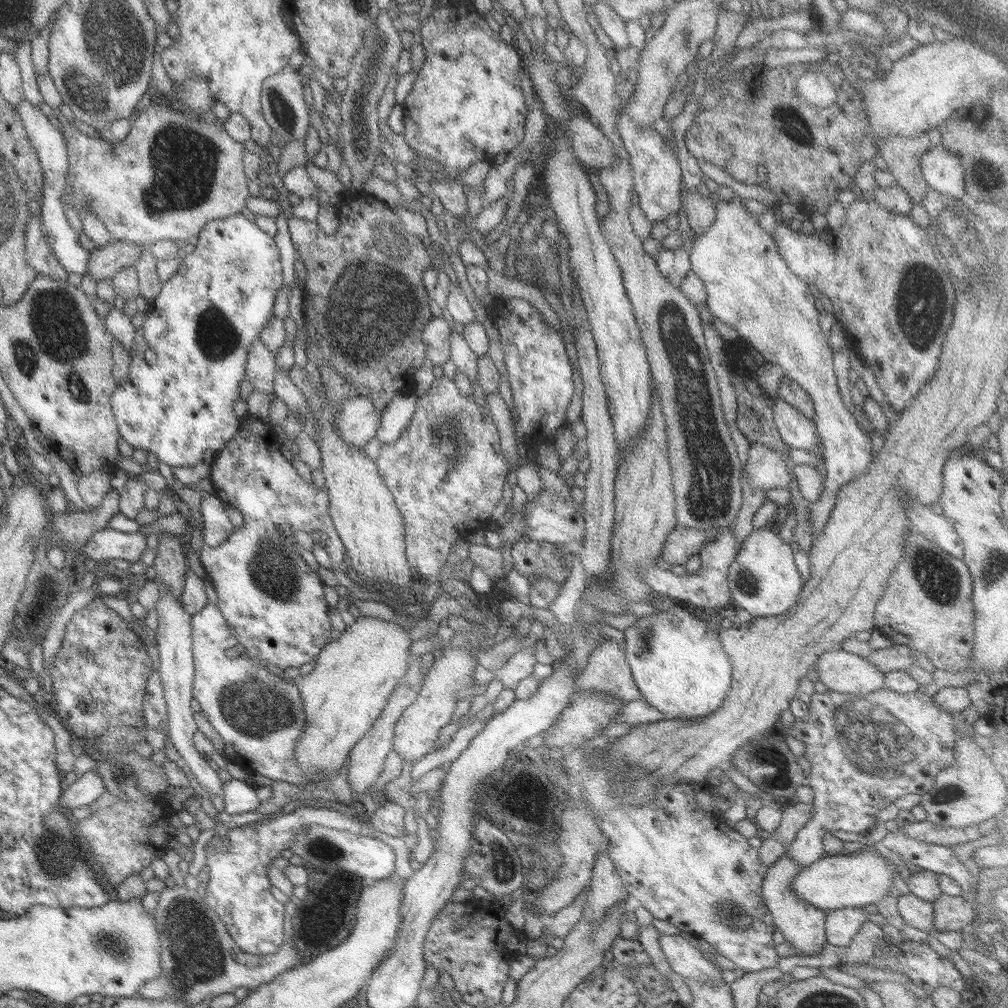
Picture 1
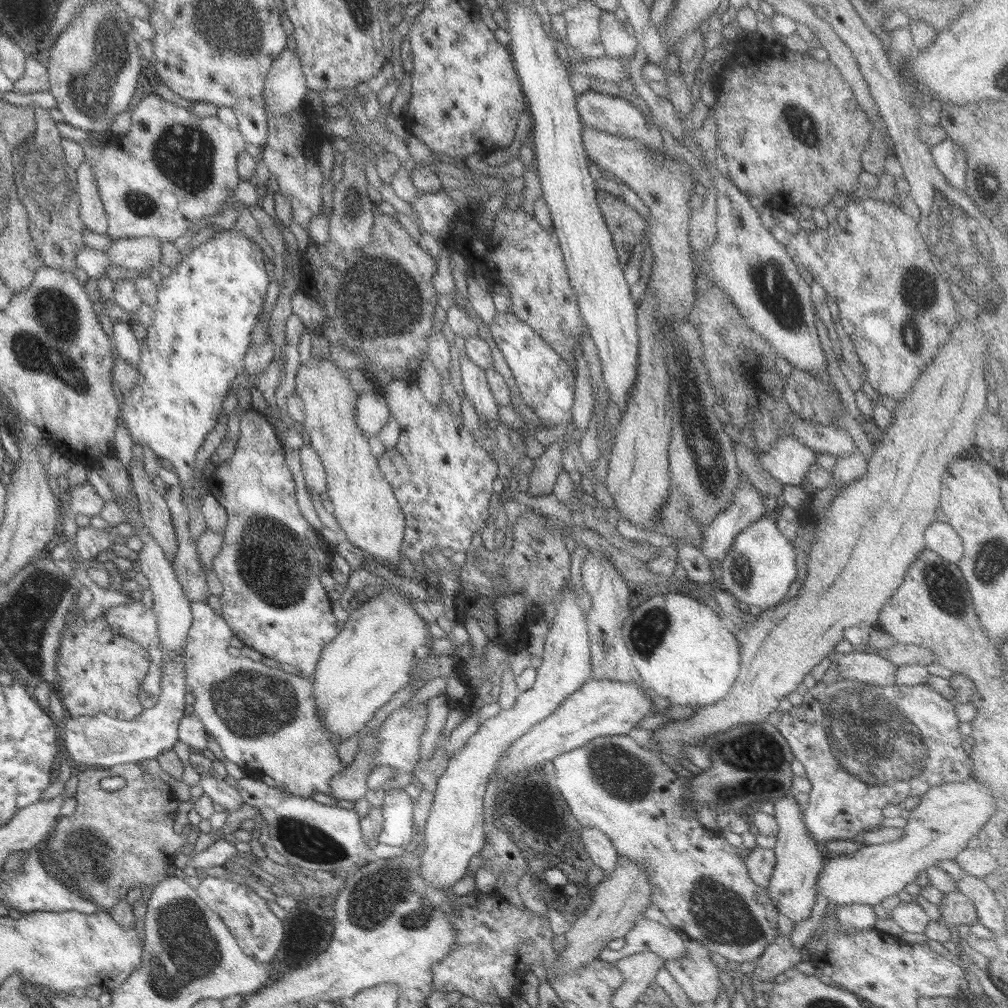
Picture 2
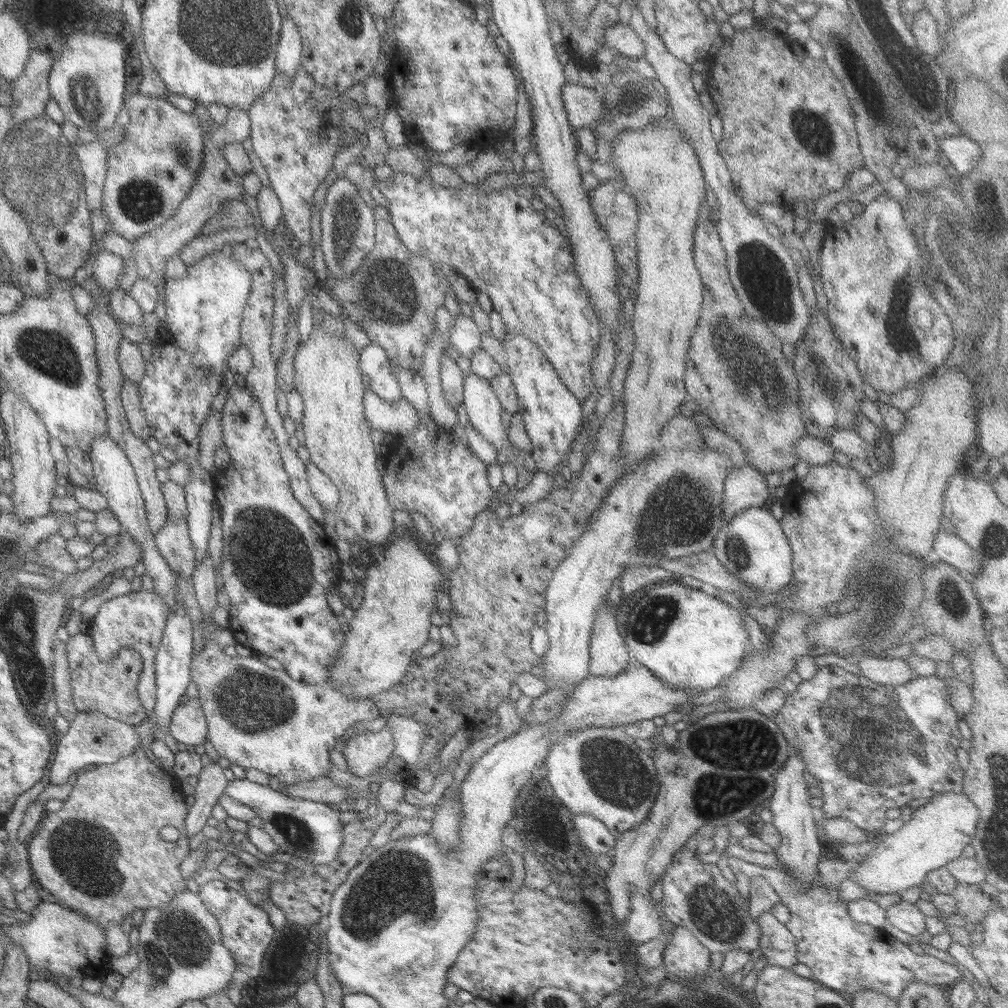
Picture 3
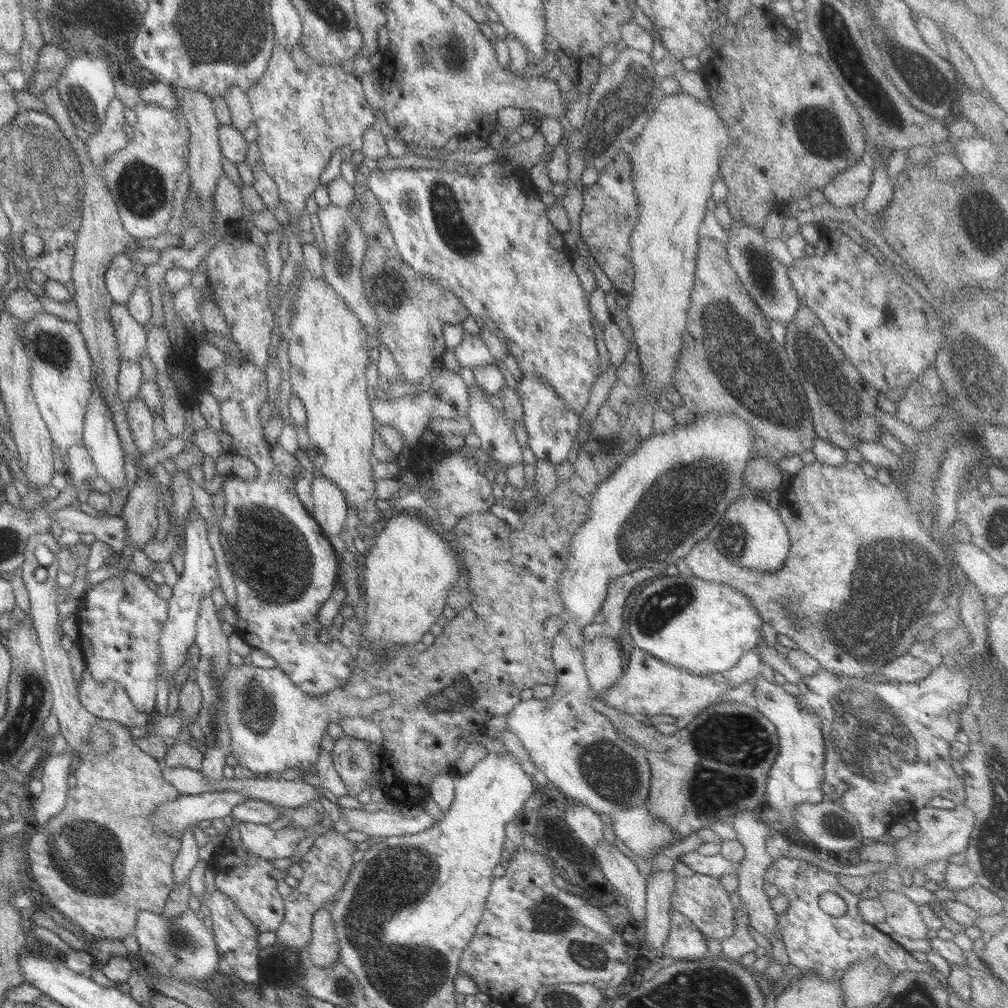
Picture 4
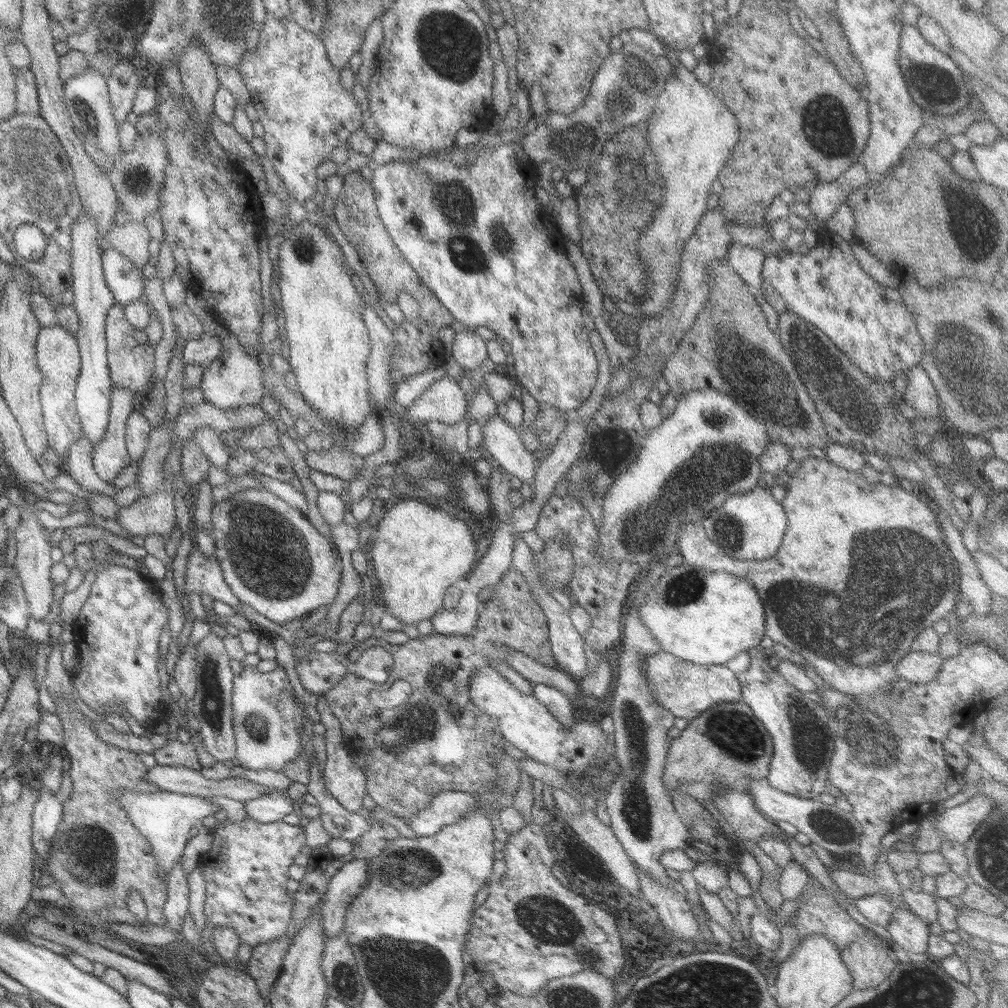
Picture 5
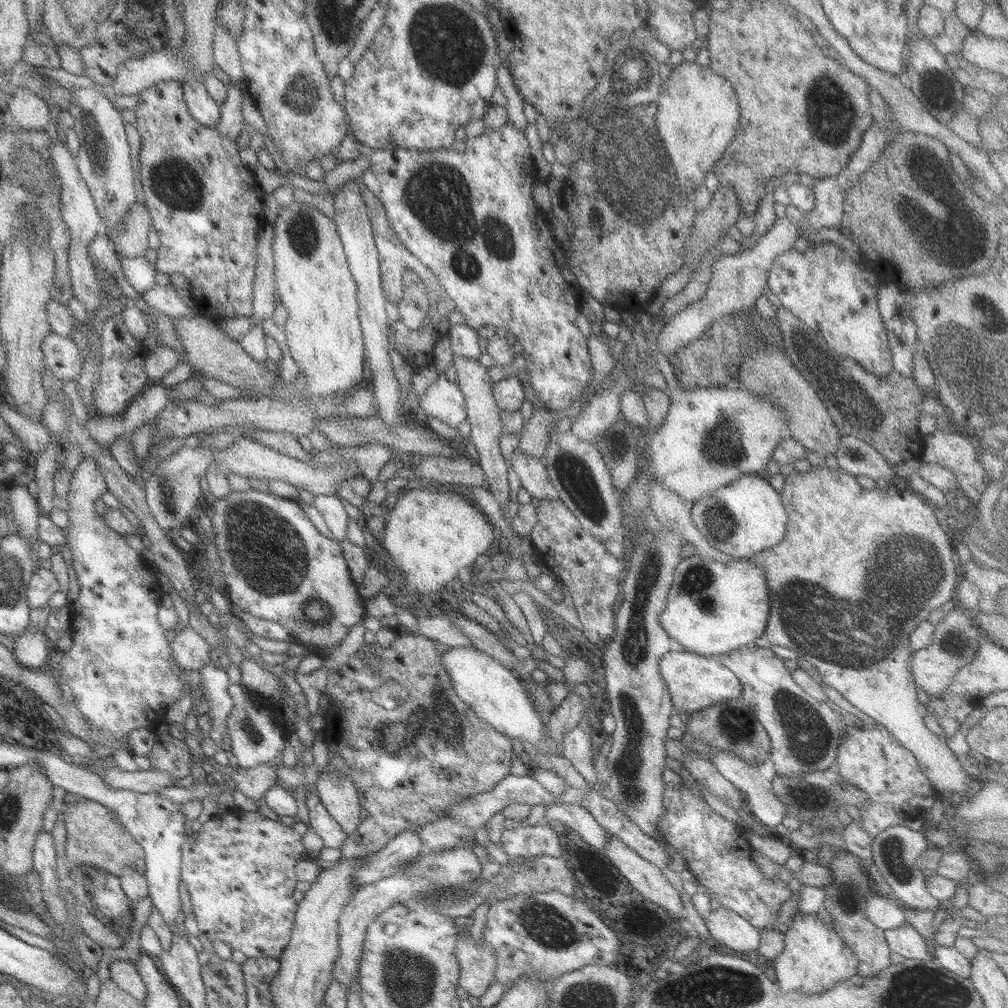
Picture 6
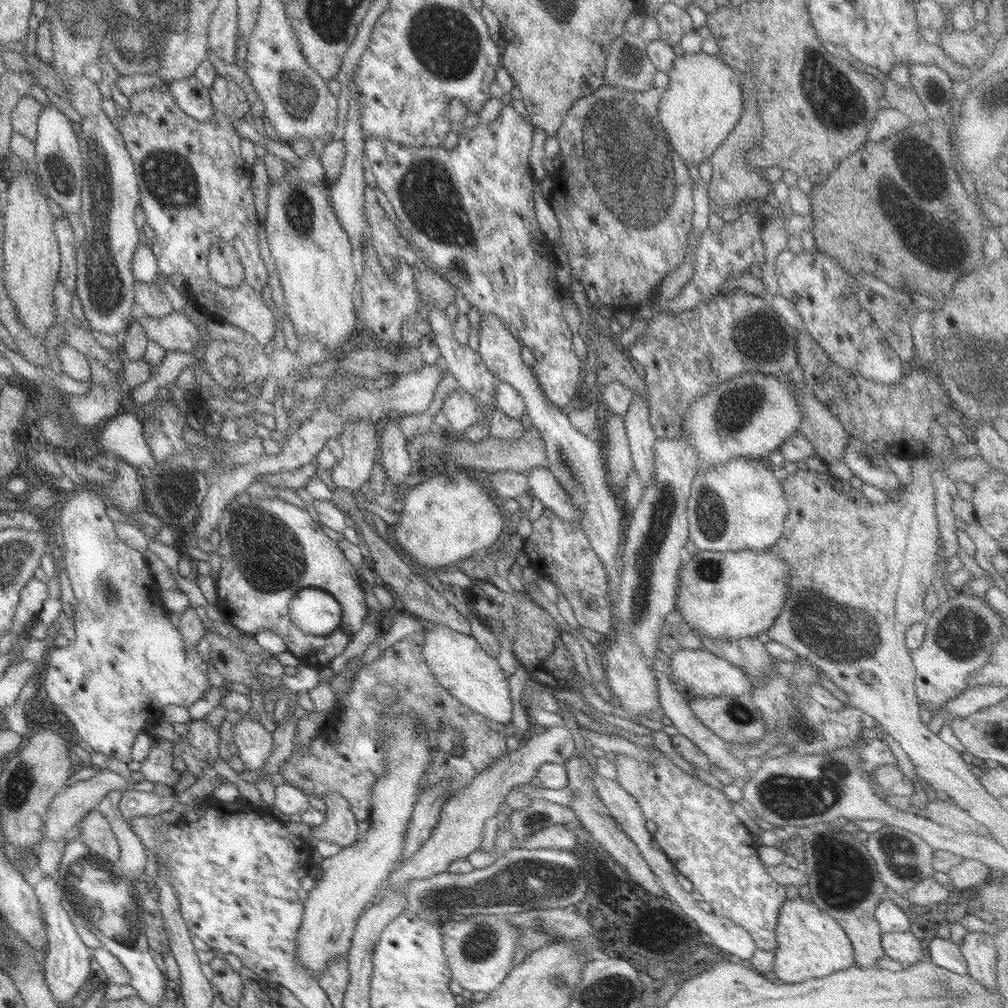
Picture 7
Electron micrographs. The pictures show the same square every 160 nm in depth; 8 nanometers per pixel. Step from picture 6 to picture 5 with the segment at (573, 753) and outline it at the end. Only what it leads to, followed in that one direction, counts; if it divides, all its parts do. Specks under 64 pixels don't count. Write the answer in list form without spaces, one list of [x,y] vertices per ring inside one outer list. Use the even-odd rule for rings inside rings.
[[[532,684],[531,689],[530,697],[542,704],[561,724],[564,724],[564,727],[569,728],[575,714],[573,702],[548,685]]]

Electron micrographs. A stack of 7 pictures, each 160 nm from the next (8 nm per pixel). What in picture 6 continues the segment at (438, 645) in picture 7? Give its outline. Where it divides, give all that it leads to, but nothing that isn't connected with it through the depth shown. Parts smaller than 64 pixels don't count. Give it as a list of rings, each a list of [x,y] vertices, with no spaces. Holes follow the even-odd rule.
[[[471,645],[448,648],[440,656],[440,663],[449,675],[455,696],[464,702],[475,716],[499,734],[512,739],[516,746],[520,740],[529,742],[531,746],[540,744],[546,731],[545,716],[537,712],[534,702],[527,698],[523,682],[510,669]]]

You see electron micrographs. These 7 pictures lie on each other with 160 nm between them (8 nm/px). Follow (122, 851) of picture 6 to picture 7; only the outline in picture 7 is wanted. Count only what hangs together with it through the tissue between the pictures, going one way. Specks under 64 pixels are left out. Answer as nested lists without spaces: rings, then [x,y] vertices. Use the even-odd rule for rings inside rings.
[[[97,810],[89,811],[75,826],[81,842],[99,857],[117,864],[118,844],[109,822]]]

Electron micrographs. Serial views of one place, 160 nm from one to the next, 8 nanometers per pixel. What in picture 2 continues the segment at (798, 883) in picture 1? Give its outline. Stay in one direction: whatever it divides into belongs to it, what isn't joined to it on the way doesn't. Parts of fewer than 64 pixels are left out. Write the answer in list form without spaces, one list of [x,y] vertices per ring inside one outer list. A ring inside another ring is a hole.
[[[973,777],[961,782],[946,782],[929,787],[920,797],[917,806],[910,810],[910,815],[902,827],[903,834],[897,840],[881,844],[865,845],[848,855],[840,855],[826,860],[819,871],[817,895],[821,894],[827,903],[835,907],[847,904],[865,904],[873,907],[889,896],[904,896],[904,887],[910,882],[920,882],[923,871],[934,862],[952,859],[966,847],[967,840],[985,824],[995,810],[994,800],[987,792],[987,787],[979,784]]]

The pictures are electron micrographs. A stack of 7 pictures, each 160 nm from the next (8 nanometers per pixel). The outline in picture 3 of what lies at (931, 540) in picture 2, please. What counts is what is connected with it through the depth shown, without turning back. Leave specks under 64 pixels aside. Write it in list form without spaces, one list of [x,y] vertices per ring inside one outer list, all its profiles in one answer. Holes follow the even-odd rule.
[[[941,528],[934,535],[932,548],[937,554],[937,560],[948,564],[959,573],[959,576],[970,582],[973,574],[979,570],[979,561],[975,552],[956,535]]]

